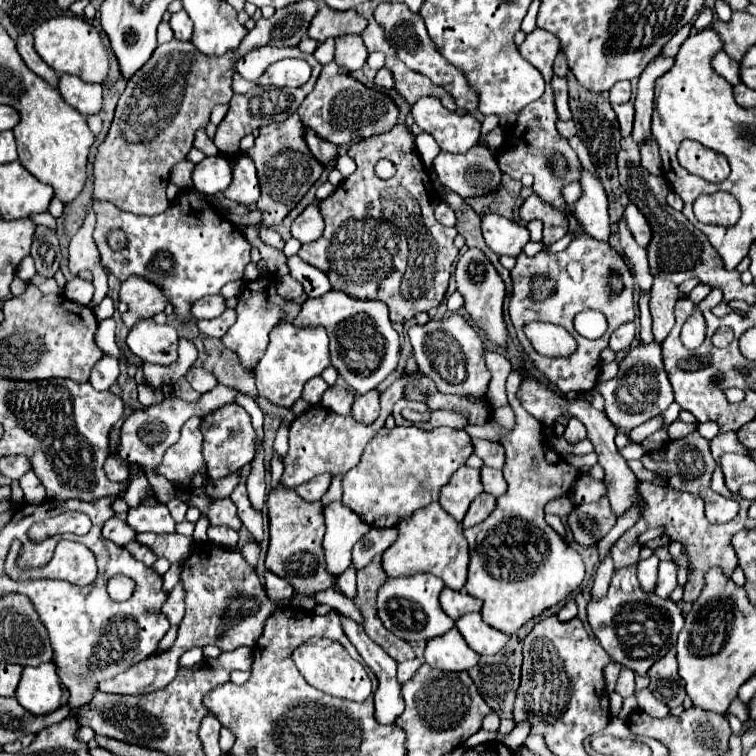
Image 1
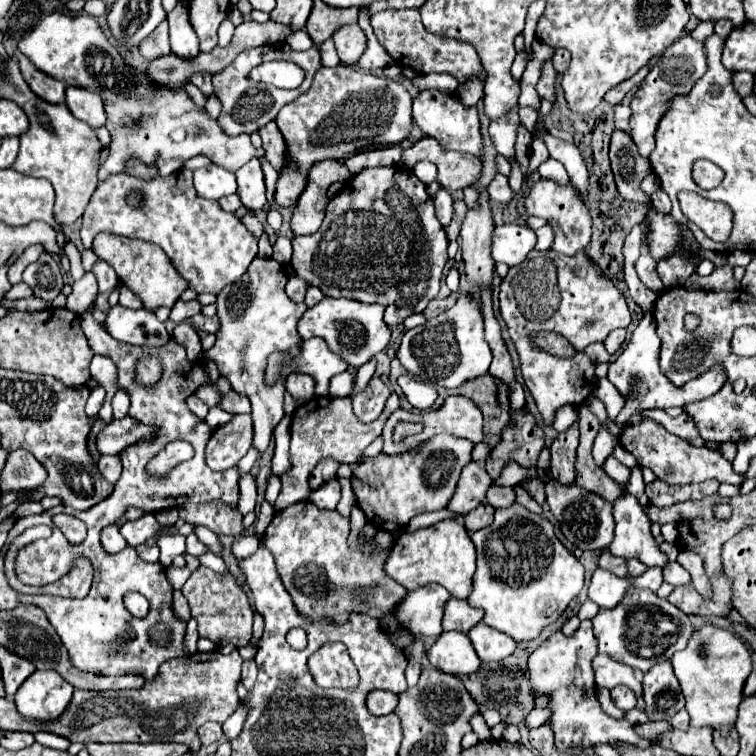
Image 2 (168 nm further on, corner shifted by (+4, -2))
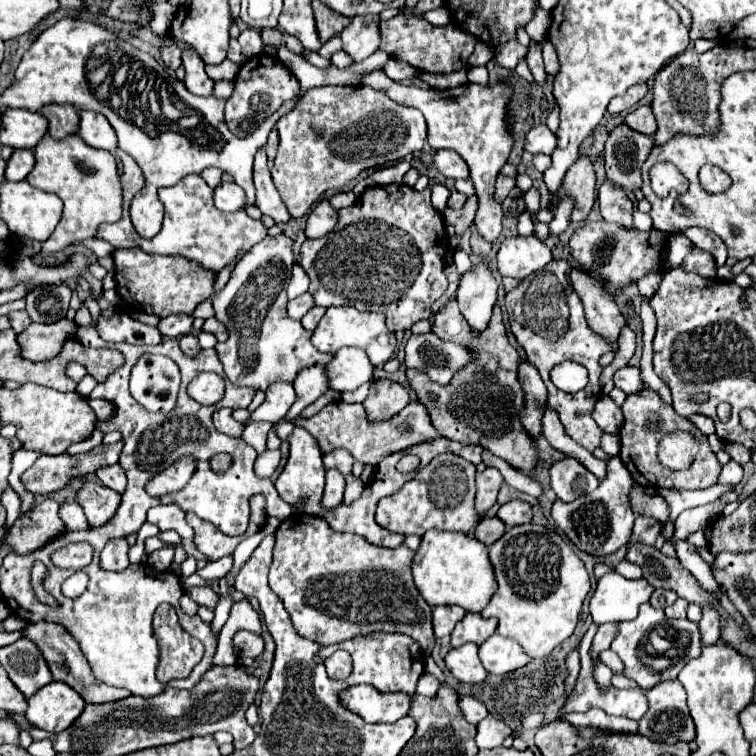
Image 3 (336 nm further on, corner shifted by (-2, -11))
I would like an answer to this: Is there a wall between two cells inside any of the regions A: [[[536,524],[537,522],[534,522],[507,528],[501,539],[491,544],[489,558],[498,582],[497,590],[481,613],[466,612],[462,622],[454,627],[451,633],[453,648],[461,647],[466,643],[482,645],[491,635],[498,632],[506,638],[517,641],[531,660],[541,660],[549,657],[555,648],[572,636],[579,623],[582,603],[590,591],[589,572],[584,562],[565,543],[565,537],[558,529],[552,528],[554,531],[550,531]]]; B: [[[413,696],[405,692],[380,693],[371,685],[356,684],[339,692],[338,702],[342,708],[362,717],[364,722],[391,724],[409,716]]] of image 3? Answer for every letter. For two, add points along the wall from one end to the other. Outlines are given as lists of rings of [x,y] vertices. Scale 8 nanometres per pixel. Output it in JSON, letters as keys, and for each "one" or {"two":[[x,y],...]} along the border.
{"A":{"two":[[481,613],[485,617],[493,616],[498,621],[497,631]]},"B":"one"}

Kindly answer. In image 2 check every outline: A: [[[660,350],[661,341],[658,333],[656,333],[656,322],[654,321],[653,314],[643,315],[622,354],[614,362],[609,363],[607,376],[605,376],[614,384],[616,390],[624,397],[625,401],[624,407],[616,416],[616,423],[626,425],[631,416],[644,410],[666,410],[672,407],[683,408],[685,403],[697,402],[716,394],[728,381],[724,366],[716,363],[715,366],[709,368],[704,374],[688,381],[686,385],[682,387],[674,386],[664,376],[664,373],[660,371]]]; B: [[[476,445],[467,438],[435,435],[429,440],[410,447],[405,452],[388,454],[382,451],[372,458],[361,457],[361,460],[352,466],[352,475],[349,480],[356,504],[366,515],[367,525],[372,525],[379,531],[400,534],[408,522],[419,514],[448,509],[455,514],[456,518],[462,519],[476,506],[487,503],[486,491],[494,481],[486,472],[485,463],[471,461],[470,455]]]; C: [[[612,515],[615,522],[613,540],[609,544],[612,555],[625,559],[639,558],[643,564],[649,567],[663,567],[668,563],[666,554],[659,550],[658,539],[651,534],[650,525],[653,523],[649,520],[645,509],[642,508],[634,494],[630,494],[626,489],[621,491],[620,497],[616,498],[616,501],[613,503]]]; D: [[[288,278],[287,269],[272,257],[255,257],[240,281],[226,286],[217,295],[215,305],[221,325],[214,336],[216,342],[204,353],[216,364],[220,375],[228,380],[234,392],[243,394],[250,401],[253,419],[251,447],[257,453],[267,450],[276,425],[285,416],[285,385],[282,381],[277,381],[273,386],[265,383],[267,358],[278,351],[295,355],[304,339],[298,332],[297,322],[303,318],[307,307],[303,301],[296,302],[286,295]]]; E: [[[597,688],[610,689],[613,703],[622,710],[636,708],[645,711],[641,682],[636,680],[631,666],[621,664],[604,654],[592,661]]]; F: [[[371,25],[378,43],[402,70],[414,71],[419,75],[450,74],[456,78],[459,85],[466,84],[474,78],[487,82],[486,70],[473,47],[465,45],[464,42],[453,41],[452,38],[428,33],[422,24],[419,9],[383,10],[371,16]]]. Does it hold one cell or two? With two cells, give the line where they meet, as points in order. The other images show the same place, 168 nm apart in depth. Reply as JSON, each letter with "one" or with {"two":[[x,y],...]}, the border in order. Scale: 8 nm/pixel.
{"A":"one","B":{"two":[[470,460],[461,469],[453,493],[445,506],[446,508]]},"C":"one","D":"one","E":{"two":[[610,689],[618,684],[626,685],[634,694],[635,706]]},"F":"one"}

